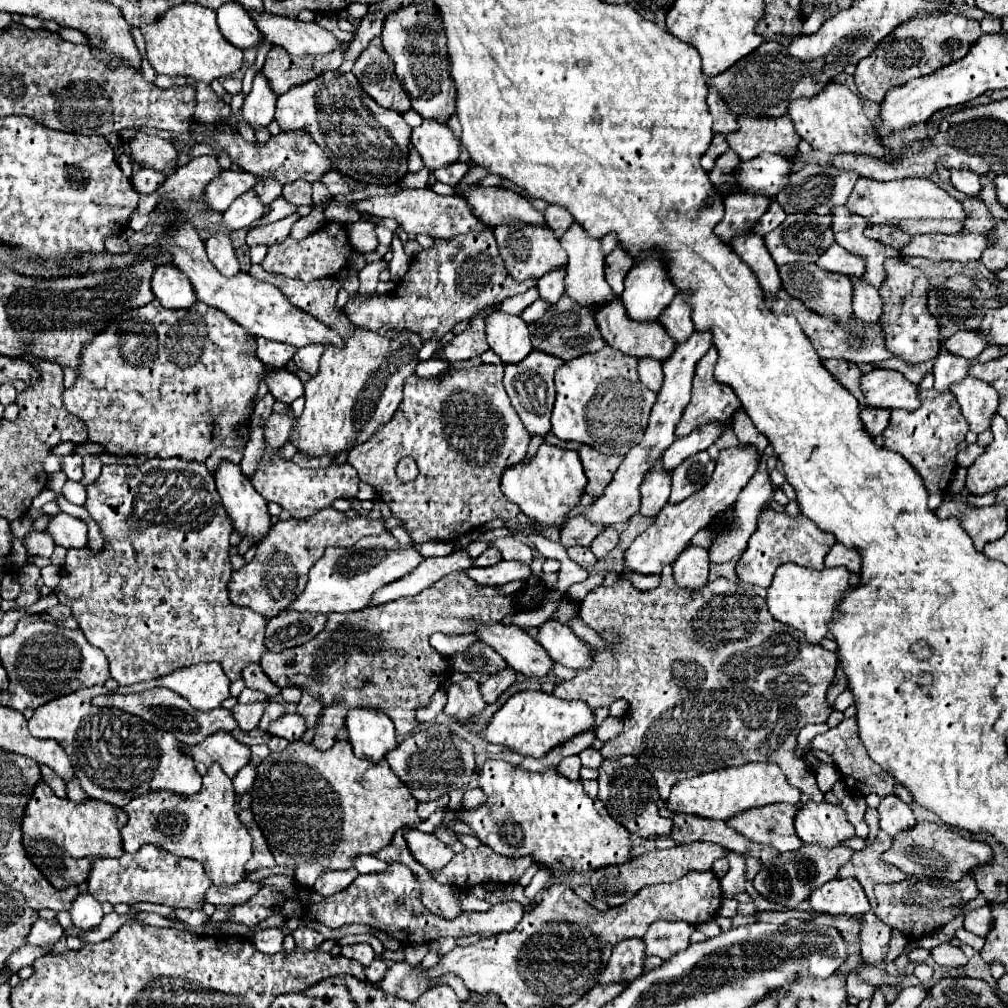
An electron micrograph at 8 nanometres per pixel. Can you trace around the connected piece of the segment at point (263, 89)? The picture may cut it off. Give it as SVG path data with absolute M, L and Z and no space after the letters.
M257 71L253 79L253 89L245 97L243 103L243 117L251 127L267 127L275 115L275 93L265 83L265 75Z

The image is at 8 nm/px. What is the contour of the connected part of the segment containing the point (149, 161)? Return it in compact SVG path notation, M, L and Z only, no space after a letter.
M137 133L129 141L129 149L131 149L131 159L135 163L139 163L141 167L151 167L151 169L163 171L167 175L171 175L175 171L177 151L169 141L165 141L157 135Z

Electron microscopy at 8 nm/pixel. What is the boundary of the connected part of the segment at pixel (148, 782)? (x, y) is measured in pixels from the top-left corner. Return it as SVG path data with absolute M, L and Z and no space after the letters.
M87 687L65 697L57 697L35 709L29 719L29 731L37 739L55 739L75 769L81 789L91 797L115 807L127 805L133 797L151 791L169 791L177 795L197 793L201 775L195 771L189 755L181 753L172 733L161 733L141 719L103 721L99 709L91 705L95 695L107 693L103 687Z

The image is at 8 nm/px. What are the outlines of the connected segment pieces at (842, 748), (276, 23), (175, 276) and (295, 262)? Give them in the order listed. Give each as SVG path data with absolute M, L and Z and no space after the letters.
M849 717L849 719L843 719L835 729L829 729L821 735L817 735L813 741L811 741L811 749L819 749L819 751L827 751L833 759L835 759L835 765L839 767L841 775L843 775L843 781L845 785L849 787L847 791L849 793L857 793L857 795L869 795L869 793L877 793L879 797L885 797L889 793L893 793L893 777L889 777L889 773L885 773L885 769L881 769L877 763L871 761L871 757L865 753L865 747L861 745L861 739L859 739L859 733L857 733L857 719L855 717Z
M253 9L249 15L269 43L285 47L291 55L329 53L339 43L333 33L321 29L317 23L305 23L291 17L273 17L273 13L265 11L253 13Z
M159 265L153 273L151 287L155 297L167 309L189 309L189 305L197 301L189 277L175 265Z
M321 227L309 237L295 241L287 237L279 245L269 245L269 251L265 259L261 261L261 267L271 273L281 273L291 279L301 279L301 281L315 281L321 277L335 277L341 273L341 269L347 265L347 257L351 253L351 245L347 243L345 233L333 227Z

